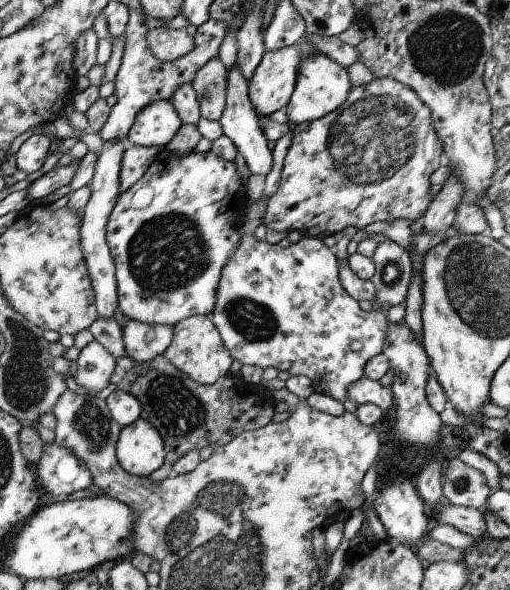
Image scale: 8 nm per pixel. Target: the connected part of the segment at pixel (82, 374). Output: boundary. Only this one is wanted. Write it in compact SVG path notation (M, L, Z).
M93 340L84 348L75 361L77 372L74 377L86 393L98 395L106 389L115 370L115 357L99 342Z

